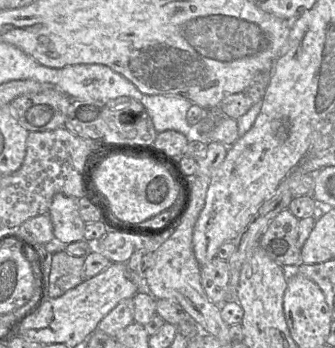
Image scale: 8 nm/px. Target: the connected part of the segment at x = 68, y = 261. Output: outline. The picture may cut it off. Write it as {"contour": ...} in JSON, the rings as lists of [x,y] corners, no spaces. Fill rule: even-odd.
{"contour":[[[60,251],[52,256],[49,287],[44,299],[62,296],[68,290],[80,285],[84,279],[84,257]]]}

